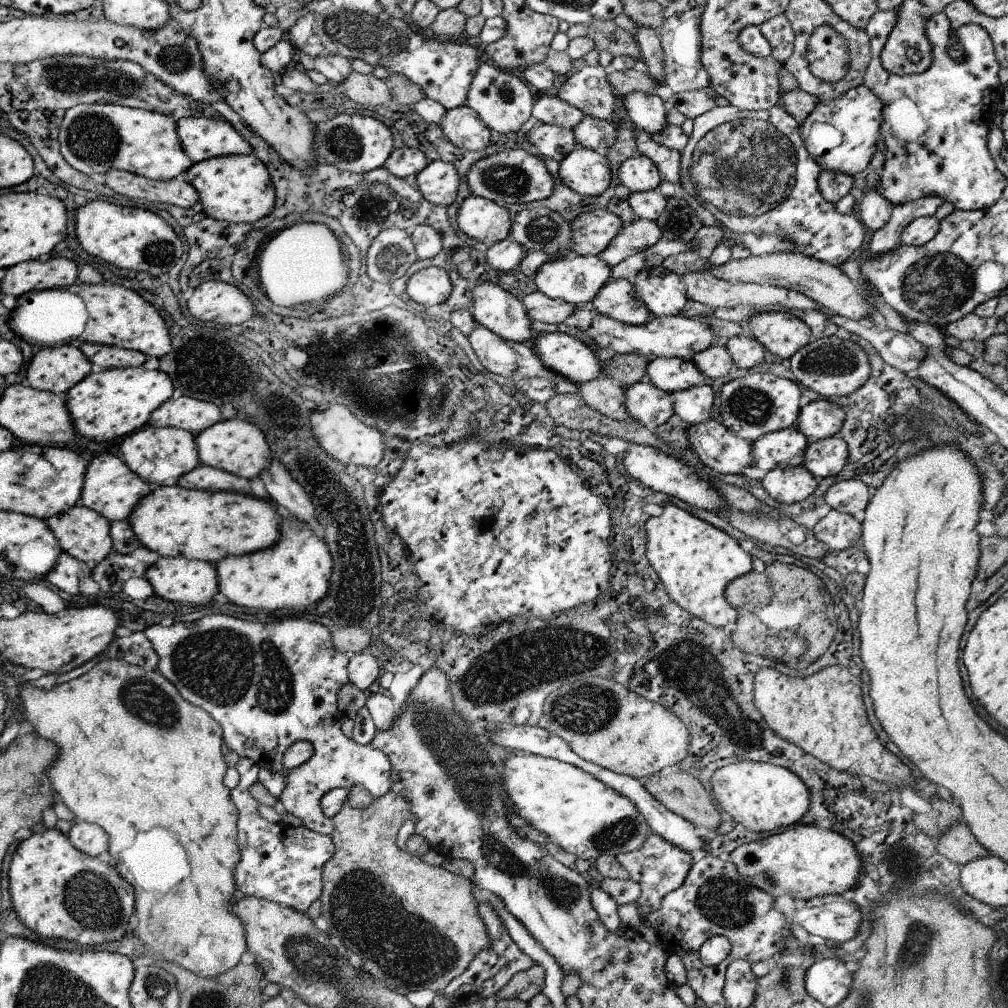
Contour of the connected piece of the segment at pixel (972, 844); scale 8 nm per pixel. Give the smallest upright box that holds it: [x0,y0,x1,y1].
[935,824,988,865]

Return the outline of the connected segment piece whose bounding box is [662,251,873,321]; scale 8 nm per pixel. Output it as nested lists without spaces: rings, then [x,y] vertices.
[[[682,252],[666,258],[662,264],[668,272],[680,277],[688,272],[700,272],[708,268],[718,280],[726,282],[757,283],[791,289],[808,296],[831,315],[844,316],[854,321],[864,321],[873,312],[873,305],[866,300],[865,292],[857,289],[854,282],[840,270],[816,258],[796,252],[774,252],[768,256],[750,256],[744,260],[731,259],[722,266],[715,266],[709,260],[700,258],[697,252]]]

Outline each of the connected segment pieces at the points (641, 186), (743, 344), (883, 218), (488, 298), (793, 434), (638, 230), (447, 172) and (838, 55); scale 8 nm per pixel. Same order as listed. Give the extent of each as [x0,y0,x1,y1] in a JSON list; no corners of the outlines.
[[618,155,662,193],[725,333,765,370],[855,189,892,233],[470,282,537,345],[752,424,809,473],[597,220,662,269],[415,161,460,208],[806,24,848,82]]

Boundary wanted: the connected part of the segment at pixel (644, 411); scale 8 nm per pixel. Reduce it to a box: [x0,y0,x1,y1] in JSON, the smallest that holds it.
[624,380,675,427]

